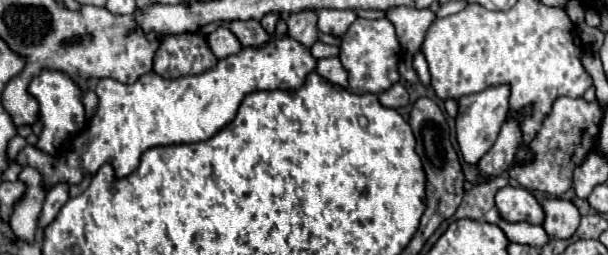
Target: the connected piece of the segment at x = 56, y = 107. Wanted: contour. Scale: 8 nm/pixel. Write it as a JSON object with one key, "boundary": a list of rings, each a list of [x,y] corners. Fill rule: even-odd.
{"boundary":[[[43,70],[39,76],[35,76],[29,84],[29,92],[37,98],[39,106],[41,106],[41,122],[43,122],[43,132],[39,136],[37,148],[41,148],[43,152],[55,154],[69,138],[73,138],[81,128],[85,128],[87,124],[87,114],[85,114],[85,106],[81,102],[81,88],[77,86],[77,82],[59,70]]]}

